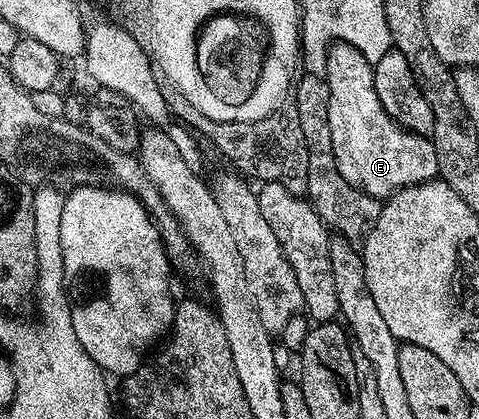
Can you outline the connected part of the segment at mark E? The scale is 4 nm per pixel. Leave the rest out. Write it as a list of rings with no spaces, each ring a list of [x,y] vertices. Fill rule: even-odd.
[[[335,43],[326,53],[324,79],[330,91],[330,97],[328,98],[328,130],[332,130],[332,154],[336,158],[336,166],[340,170],[344,182],[348,182],[354,188],[359,188],[361,192],[367,192],[369,196],[389,198],[402,188],[407,188],[413,184],[423,184],[438,176],[438,159],[436,158],[436,146],[434,145],[433,139],[431,139],[430,136],[418,136],[415,132],[408,132],[406,129],[401,128],[399,124],[386,113],[384,106],[380,106],[380,98],[376,98],[376,86],[374,85],[374,65],[371,61],[364,58],[364,54],[360,54],[351,44]]]

